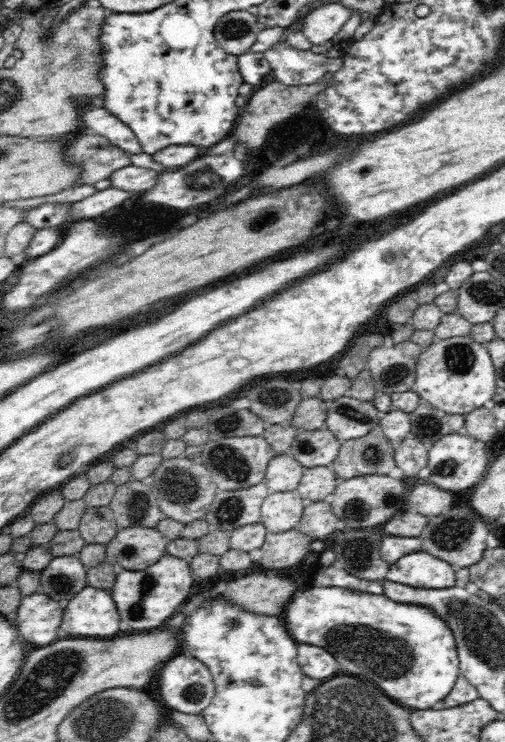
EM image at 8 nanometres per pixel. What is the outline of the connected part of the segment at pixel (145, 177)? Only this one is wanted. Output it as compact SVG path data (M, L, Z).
M130 165L111 174L110 186L128 190L138 196L151 189L158 182L159 175L160 172L156 170Z

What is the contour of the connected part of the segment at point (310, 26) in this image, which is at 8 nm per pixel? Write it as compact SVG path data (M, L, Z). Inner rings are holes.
M328 2L313 9L304 19L302 31L310 44L324 46L328 44L342 26L350 20L352 9L340 3Z

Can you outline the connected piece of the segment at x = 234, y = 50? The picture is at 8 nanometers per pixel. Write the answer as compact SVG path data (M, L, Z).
M233 10L215 22L215 42L227 53L238 57L249 52L262 28L257 18L247 10Z

